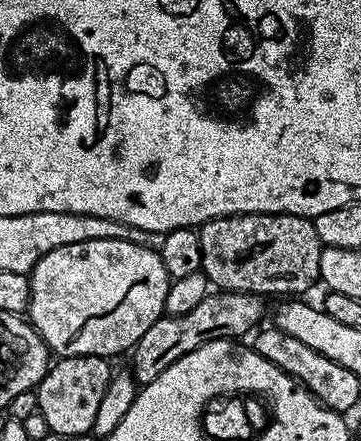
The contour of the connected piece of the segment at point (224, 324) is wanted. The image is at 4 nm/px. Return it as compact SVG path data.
M214 290L204 298L204 302L200 302L200 306L188 310L188 314L162 315L155 324L148 326L148 330L144 330L144 338L140 338L140 342L132 349L134 379L139 385L143 385L152 382L152 378L160 378L160 374L164 374L164 370L168 370L172 362L184 358L184 354L192 354L192 350L204 346L204 342L245 337L242 335L253 324L263 323L262 304L264 304L263 297L251 296L249 292Z

